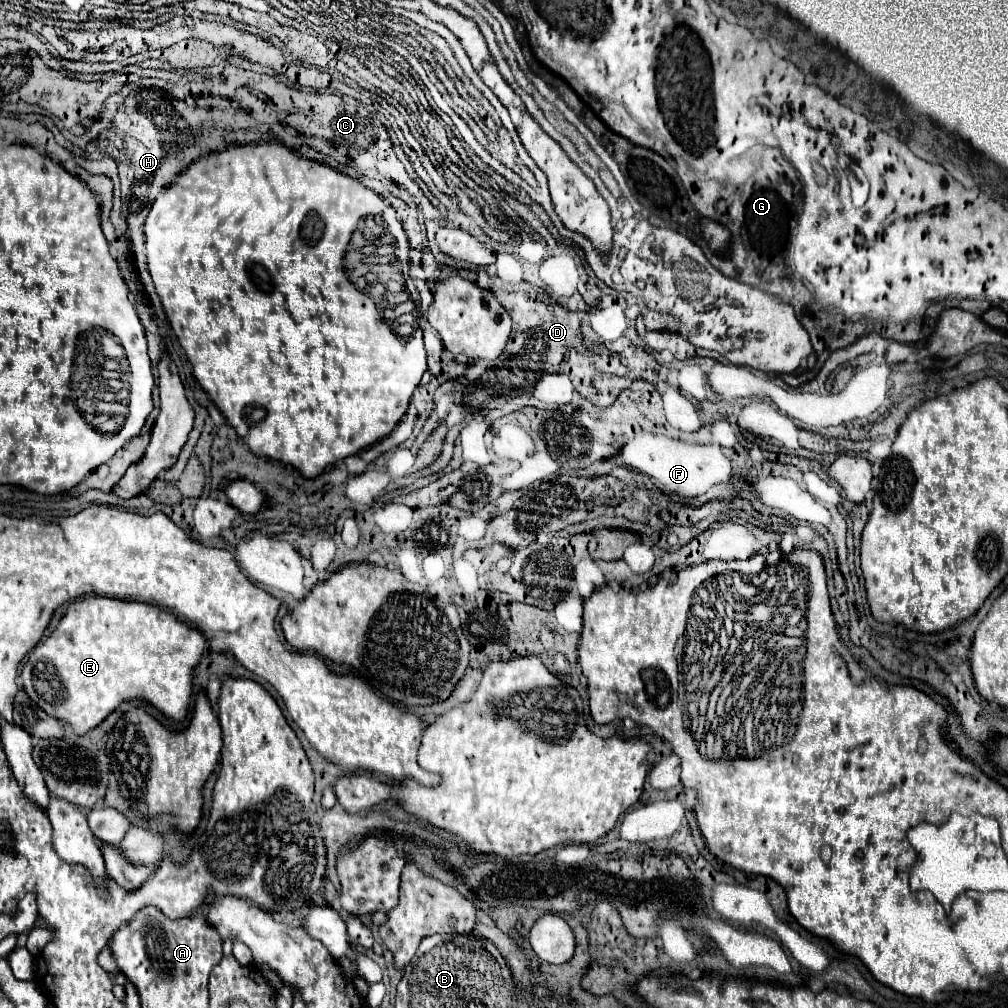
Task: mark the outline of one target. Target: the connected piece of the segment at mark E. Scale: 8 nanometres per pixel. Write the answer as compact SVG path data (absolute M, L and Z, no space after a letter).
M87 597L71 603L57 629L39 643L23 665L25 693L51 717L73 727L75 735L85 735L101 725L123 701L143 699L173 721L183 721L193 693L193 671L203 655L203 635L175 617L171 611L147 605L125 603L107 597Z

